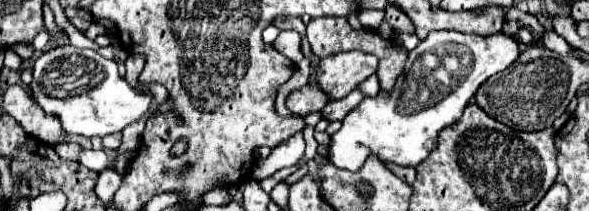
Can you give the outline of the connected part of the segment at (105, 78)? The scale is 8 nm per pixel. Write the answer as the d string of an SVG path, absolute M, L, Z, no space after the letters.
M61 46L43 52L33 66L31 92L41 108L49 114L61 118L65 132L81 136L107 136L123 132L125 126L137 122L139 118L155 118L173 112L173 98L167 96L157 110L151 110L153 94L137 92L131 84L119 76L117 64L99 56L93 50L83 50L75 46Z

